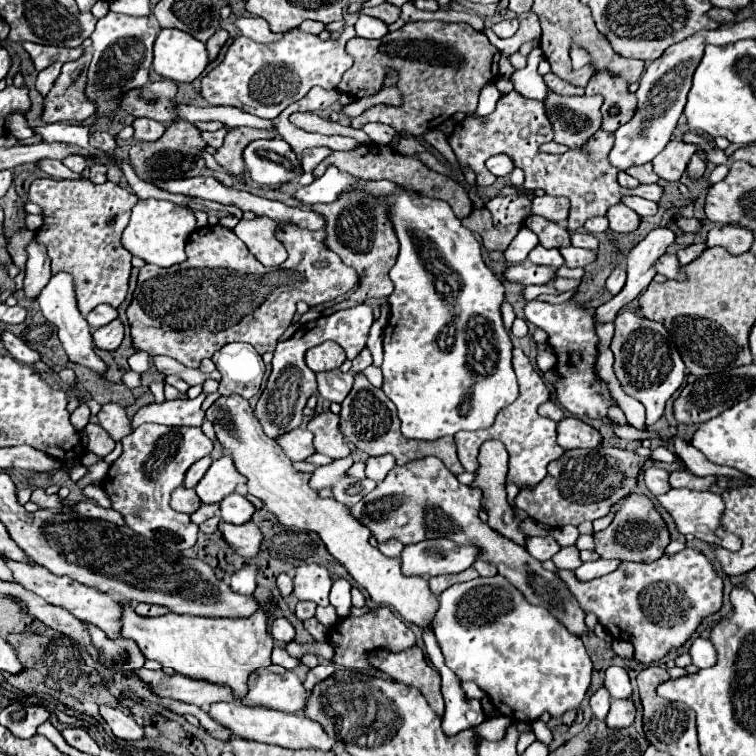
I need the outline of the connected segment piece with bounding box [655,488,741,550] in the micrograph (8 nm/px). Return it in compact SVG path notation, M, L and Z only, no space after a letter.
M679 488L679 490L669 490L667 494L661 494L655 498L673 518L679 534L693 534L699 540L705 542L715 542L727 550L739 550L741 542L739 538L735 538L733 534L727 534L725 530L721 530L719 520L723 514L723 500L717 492L705 490L705 492L695 492L695 490L687 490L687 488Z

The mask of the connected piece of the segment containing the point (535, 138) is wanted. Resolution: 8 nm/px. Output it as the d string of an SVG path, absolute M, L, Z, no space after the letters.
M511 90L501 96L497 108L487 116L467 114L463 122L455 126L449 136L449 144L461 166L467 166L475 172L477 186L489 186L493 183L493 174L487 170L485 162L489 156L505 152L511 156L513 164L525 172L525 190L545 190L551 196L565 196L571 202L571 212L567 220L567 230L579 230L585 220L593 216L605 216L607 208L621 202L623 196L641 196L653 202L659 202L663 196L661 186L639 186L635 190L621 188L617 184L617 172L609 166L607 154L613 144L613 136L597 130L583 146L567 150L565 154L543 154L539 146L553 140L553 126L547 118L545 104L539 100L523 98L519 92Z

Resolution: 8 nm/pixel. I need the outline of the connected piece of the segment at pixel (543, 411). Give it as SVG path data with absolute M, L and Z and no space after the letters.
M545 402L543 406L539 406L539 414L541 416L547 416L547 418L551 418L551 420L555 420L555 422L561 422L563 418L565 418L565 412L561 410L561 406L557 406L555 402Z

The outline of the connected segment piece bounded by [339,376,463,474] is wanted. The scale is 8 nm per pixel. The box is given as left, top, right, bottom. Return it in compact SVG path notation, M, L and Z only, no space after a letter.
M355 376L353 390L343 400L339 416L341 416L339 430L343 432L345 440L351 442L357 450L365 452L367 456L391 454L391 456L395 456L397 464L407 464L411 460L419 460L419 458L425 458L425 456L437 456L453 474L461 474L463 472L463 466L461 466L461 462L457 458L453 436L439 438L439 440L433 440L433 442L405 438L401 434L401 430L399 430L399 418L395 414L395 404L383 394L381 388L371 386L367 382L367 378L363 378L363 376Z

